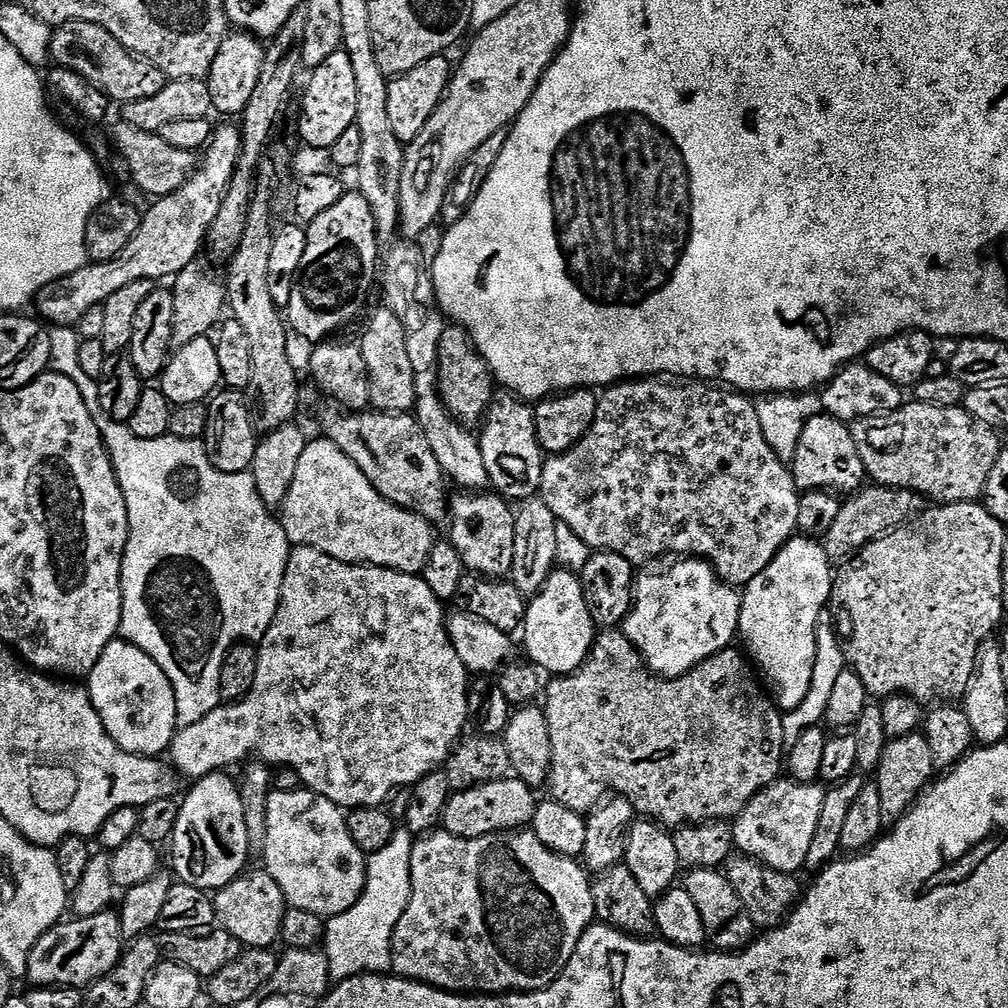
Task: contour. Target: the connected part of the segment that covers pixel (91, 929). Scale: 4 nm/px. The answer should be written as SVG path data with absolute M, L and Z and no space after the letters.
M115 911L65 919L34 942L34 950L30 950L27 983L38 988L87 989L88 985L114 970L125 947L120 917Z

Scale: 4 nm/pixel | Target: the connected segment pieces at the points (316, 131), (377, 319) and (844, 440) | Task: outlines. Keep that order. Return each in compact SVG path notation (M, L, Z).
M343 50L330 55L326 62L311 69L308 85L304 88L304 113L300 116L300 136L312 148L330 150L340 135L356 123L358 114L358 81L354 78L354 65Z
M381 306L368 320L364 337L358 340L362 354L366 358L366 370L370 382L370 401L373 409L382 412L411 413L416 407L414 402L414 369L410 366L406 350L406 330L400 315L390 307Z
M817 414L805 420L802 438L798 441L798 450L794 450L790 467L796 487L801 492L822 488L851 494L860 491L866 484L866 473L862 458L854 446L851 427L845 421L827 414Z

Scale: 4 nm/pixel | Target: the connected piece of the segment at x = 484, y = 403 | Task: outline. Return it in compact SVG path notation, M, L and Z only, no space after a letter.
M452 322L445 327L442 342L438 342L438 364L440 366L440 393L446 410L450 410L450 414L459 424L465 426L479 425L488 412L488 407L492 405L494 373L488 367L488 363L485 362L483 356L476 351L476 343L472 340L472 335L461 324Z

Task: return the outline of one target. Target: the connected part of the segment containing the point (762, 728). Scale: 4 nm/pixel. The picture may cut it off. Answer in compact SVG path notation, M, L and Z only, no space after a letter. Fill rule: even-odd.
M623 630L601 631L597 635L596 641L592 643L592 649L584 665L568 676L549 679L550 682L548 684L547 681L546 691L542 696L546 722L550 722L552 765L548 771L547 787L552 788L551 799L557 800L562 806L570 806L570 810L587 814L609 794L624 796L636 807L637 813L641 817L654 820L657 824L663 824L672 830L685 824L705 824L708 820L731 821L739 816L741 810L750 802L750 798L754 798L754 794L758 794L761 788L770 786L776 780L781 779L782 769L786 764L786 749L784 746L784 716L777 708L775 699L769 695L765 685L758 679L749 657L743 651L735 652L734 649L735 647L732 646L726 647L718 654L706 658L706 662L694 666L694 670L669 678L657 676L649 668L643 656L640 655L640 651L632 645L630 638Z

